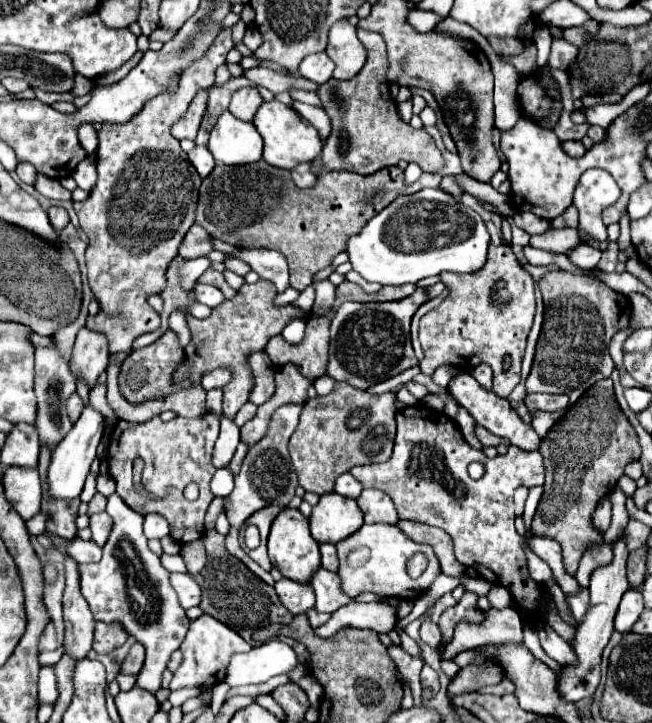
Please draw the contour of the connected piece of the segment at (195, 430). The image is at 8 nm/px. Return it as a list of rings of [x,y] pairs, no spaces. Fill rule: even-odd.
[[[206,412],[202,418],[182,418],[176,416],[170,422],[162,422],[158,416],[138,424],[138,426],[126,426],[116,436],[116,442],[110,444],[108,448],[108,462],[110,462],[110,476],[116,482],[116,494],[138,514],[160,514],[168,520],[170,524],[170,536],[180,542],[192,542],[202,538],[204,534],[204,516],[206,510],[212,502],[212,492],[210,492],[210,480],[214,476],[214,466],[210,462],[212,458],[212,448],[220,432],[220,420],[218,416]],[[142,458],[144,460],[144,472],[142,472],[142,486],[154,494],[156,498],[146,498],[140,496],[134,490],[132,482],[132,466],[134,460]],[[196,482],[200,488],[200,496],[190,502],[184,498],[184,488]]]

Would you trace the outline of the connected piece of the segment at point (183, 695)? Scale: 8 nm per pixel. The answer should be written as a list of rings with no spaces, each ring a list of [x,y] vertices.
[[[180,688],[176,692],[170,692],[170,702],[172,702],[172,706],[182,706],[188,698],[194,698],[208,690],[212,690],[212,688]]]

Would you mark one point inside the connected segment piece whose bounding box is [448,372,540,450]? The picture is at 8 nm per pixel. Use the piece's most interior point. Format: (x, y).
(494, 413)

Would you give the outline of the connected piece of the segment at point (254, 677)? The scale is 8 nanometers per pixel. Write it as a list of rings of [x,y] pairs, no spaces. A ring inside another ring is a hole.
[[[270,640],[246,654],[232,654],[224,682],[232,688],[242,684],[260,684],[272,676],[286,674],[296,664],[298,658],[288,644]]]

